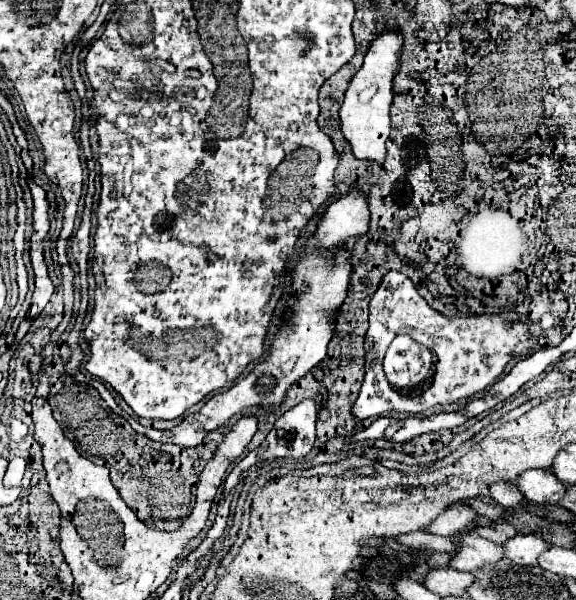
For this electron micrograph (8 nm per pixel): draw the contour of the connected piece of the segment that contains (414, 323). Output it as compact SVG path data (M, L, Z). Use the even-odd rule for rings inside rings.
M389 272L381 282L381 290L373 294L373 300L369 304L369 330L365 338L367 370L359 398L353 406L353 416L355 420L367 420L391 410L421 414L435 406L445 406L471 398L475 392L481 392L489 384L493 384L511 358L525 356L537 344L539 334L541 326L537 322L529 322L527 318L521 318L513 312L445 318L419 296L415 284L407 276L403 276L401 272ZM399 334L415 336L417 342L427 344L429 350L439 358L439 362L435 364L431 386L420 396L404 396L395 392L385 380L383 370L371 370L371 366L381 366L381 358L385 356L391 338Z

